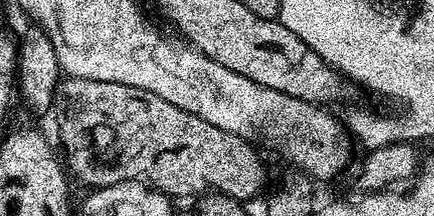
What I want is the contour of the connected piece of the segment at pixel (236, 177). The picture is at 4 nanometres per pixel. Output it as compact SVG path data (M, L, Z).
M65 77L56 91L54 99L55 114L56 122L60 125L60 142L64 145L65 156L68 157L68 164L66 160L67 169L70 171L73 179L80 178L81 184L88 186L87 188L113 186L119 182L143 182L151 187L151 189L158 190L162 194L167 194L173 200L188 198L191 194L203 196L212 191L215 191L217 194L225 194L237 200L249 200L248 198L254 197L255 194L262 193L261 195L263 195L265 193L264 162L260 159L259 152L252 147L255 145L249 139L238 136L234 132L226 132L222 128L214 128L214 124L206 124L206 120L202 120L190 112L182 112L182 108L178 108L174 104L162 100L162 96L154 96L154 92L150 92L149 90L134 88L126 84L118 84L117 82Z

